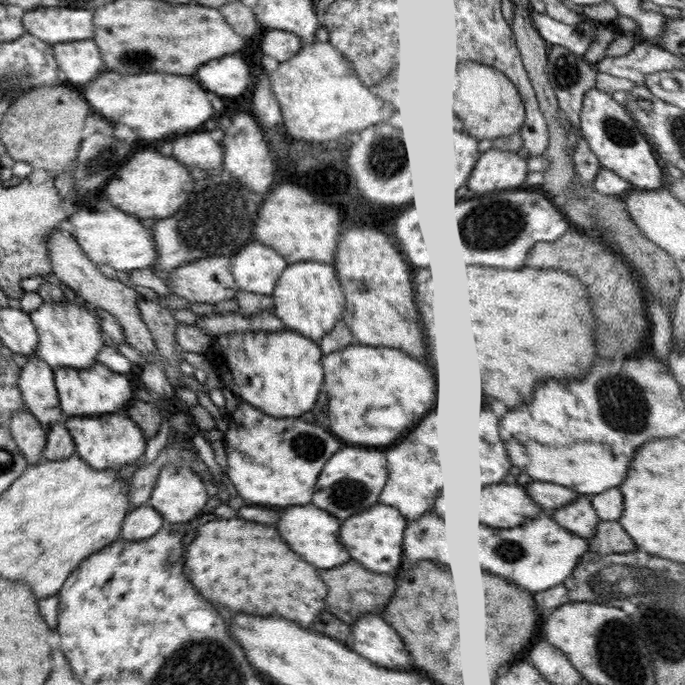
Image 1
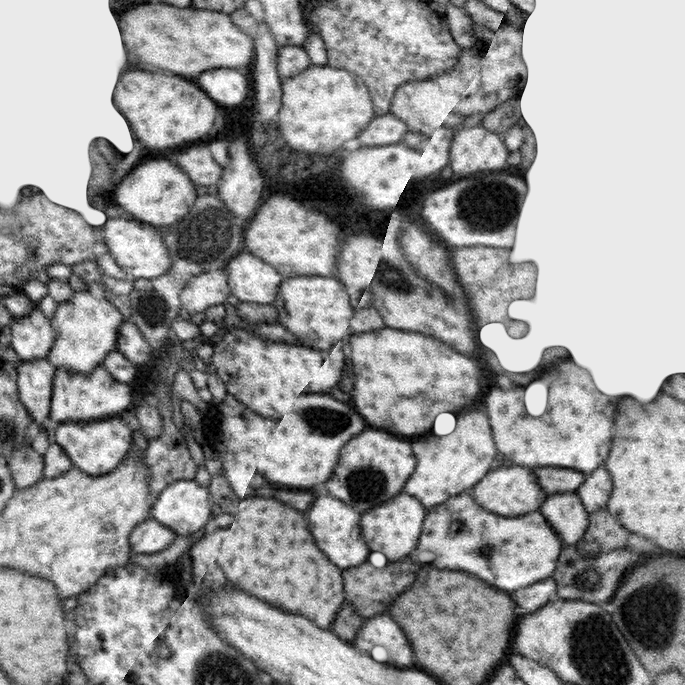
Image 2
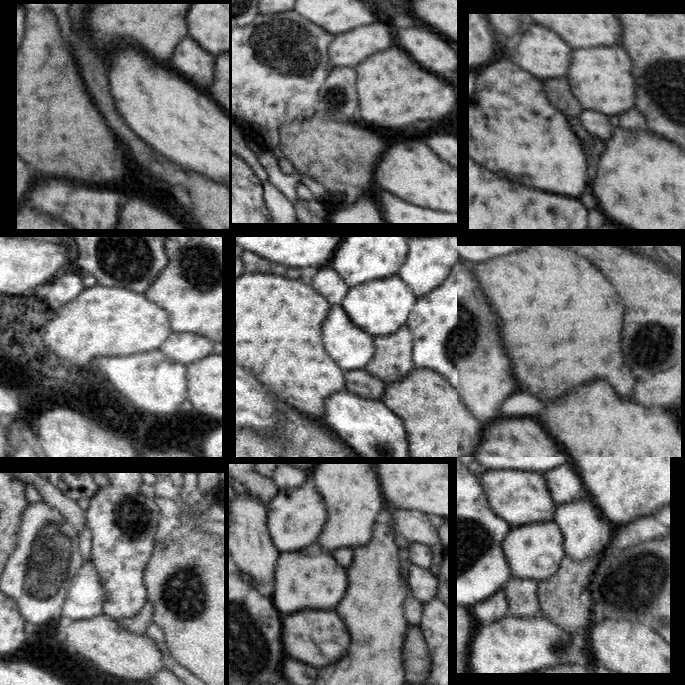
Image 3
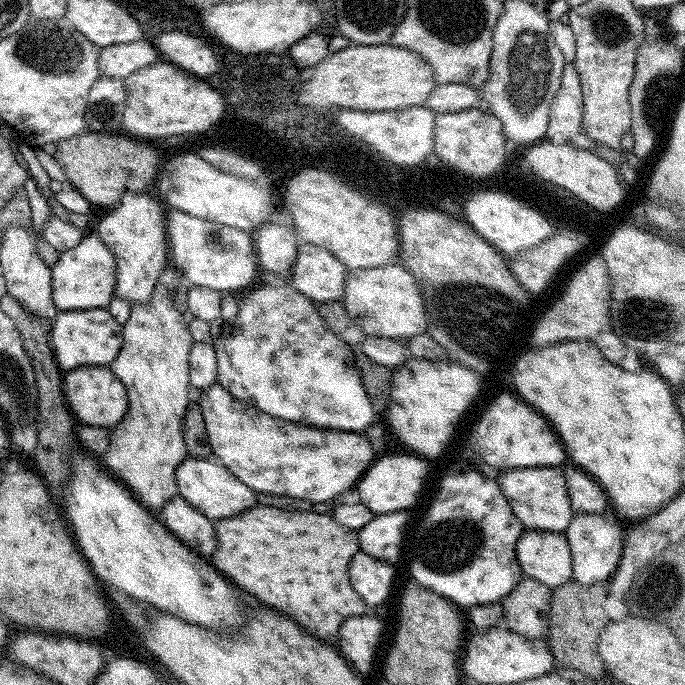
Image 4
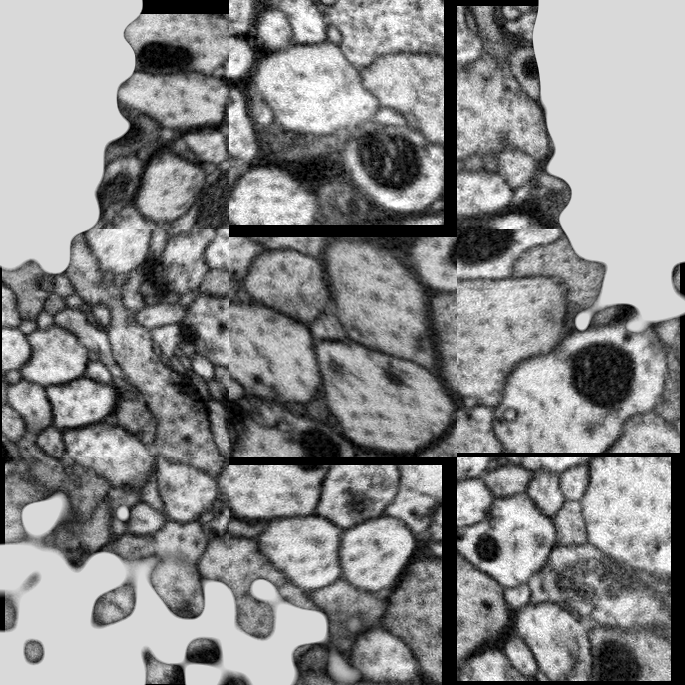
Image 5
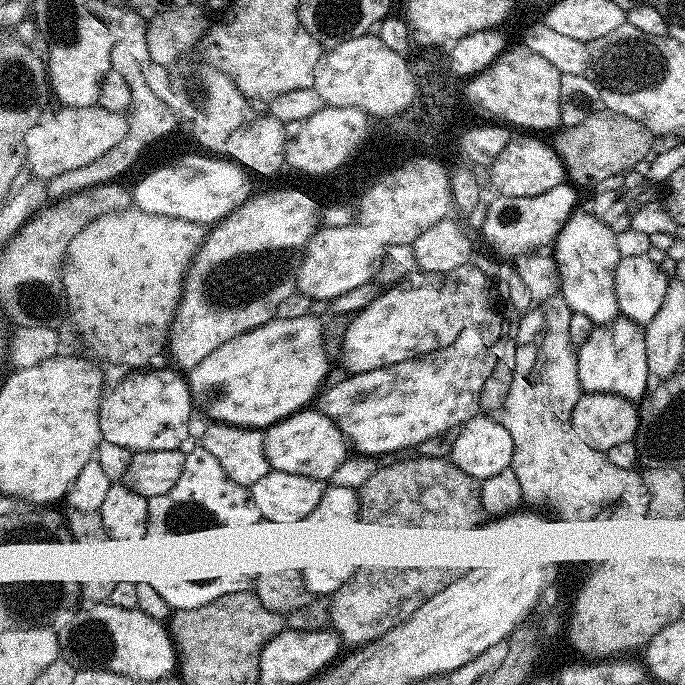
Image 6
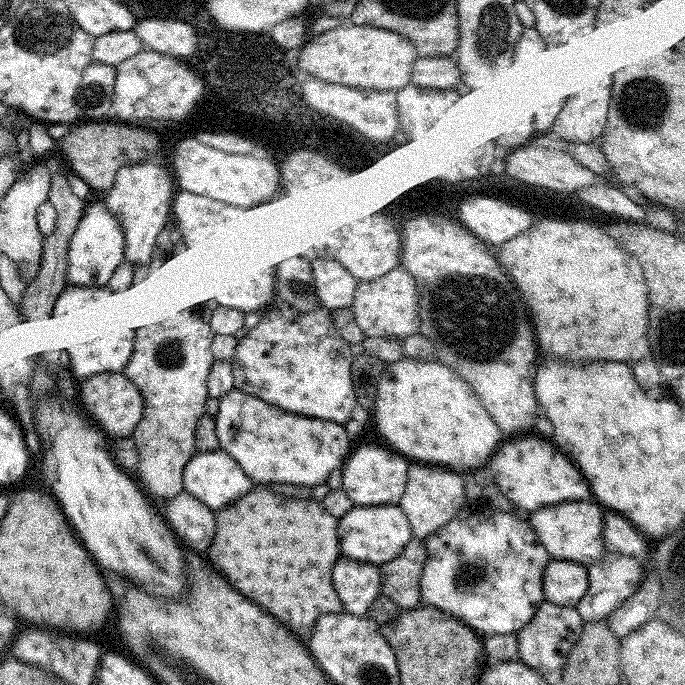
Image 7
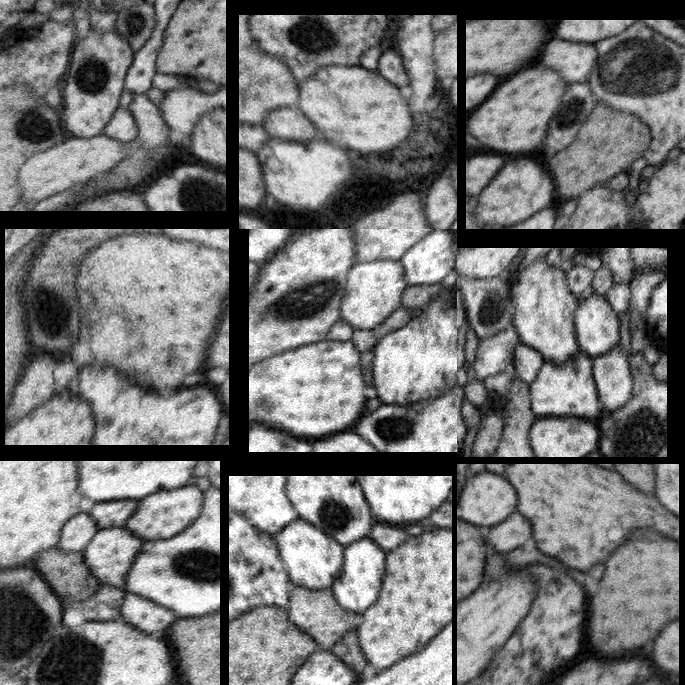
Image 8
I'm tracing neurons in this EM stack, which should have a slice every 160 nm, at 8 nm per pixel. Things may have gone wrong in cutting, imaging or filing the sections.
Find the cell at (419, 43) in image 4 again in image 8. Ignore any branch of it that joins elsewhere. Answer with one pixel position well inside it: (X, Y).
(209, 33)

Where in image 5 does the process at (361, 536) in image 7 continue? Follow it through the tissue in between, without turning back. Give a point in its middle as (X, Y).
(376, 551)

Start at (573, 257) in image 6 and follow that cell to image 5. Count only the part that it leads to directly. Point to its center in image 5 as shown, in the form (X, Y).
(57, 359)

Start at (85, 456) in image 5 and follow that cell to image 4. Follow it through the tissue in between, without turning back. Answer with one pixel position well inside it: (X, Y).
(95, 396)

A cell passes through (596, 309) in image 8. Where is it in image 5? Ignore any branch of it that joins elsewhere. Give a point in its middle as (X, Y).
(8, 348)

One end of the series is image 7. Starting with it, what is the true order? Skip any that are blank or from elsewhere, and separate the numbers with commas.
7, 4, 3, 6, 8, 2, 1, 5

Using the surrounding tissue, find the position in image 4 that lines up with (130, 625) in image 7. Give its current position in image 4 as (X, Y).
(128, 616)

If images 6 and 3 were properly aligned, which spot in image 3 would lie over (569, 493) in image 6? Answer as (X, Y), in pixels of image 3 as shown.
(116, 61)

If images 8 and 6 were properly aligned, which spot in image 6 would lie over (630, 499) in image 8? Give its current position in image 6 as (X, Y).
(652, 501)

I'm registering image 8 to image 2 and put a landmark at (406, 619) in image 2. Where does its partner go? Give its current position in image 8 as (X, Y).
(295, 658)

